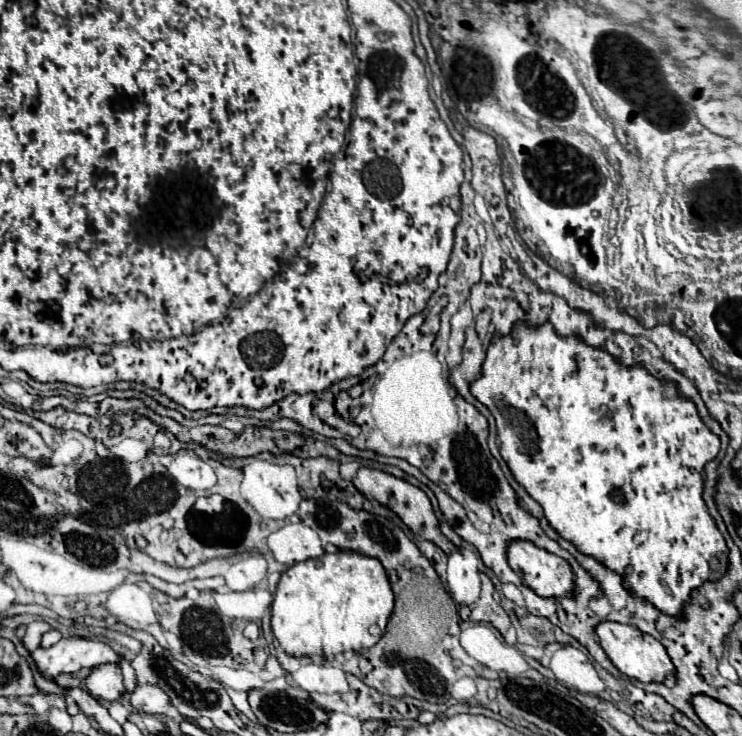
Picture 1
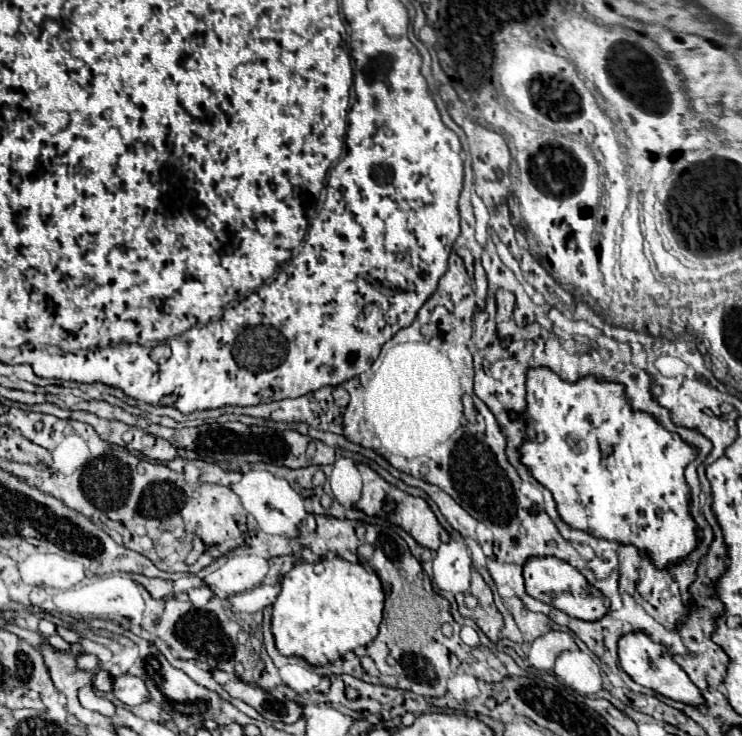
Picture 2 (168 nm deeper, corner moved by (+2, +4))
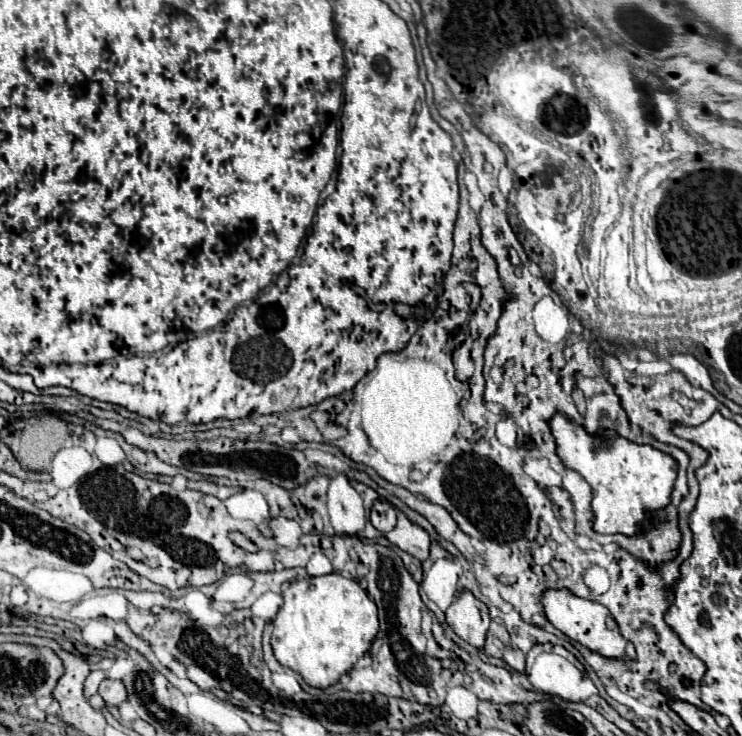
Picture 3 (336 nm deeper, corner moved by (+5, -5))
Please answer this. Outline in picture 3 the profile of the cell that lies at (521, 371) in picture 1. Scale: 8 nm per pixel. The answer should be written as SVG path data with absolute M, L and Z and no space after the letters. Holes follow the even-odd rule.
M554 415L550 427L558 443L560 459L566 467L578 471L594 491L594 529L598 533L634 535L638 527L648 523L648 511L662 509L670 503L672 485L678 473L676 461L670 455L650 445L636 445L618 435L610 435L610 431L594 439L586 435L582 427L570 423L566 415Z

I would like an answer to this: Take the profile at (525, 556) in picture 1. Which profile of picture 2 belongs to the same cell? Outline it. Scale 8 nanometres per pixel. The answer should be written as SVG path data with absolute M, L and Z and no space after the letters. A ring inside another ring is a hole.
M555 556L527 558L523 564L523 580L525 580L525 590L529 596L567 612L569 616L575 616L581 620L597 620L607 612L601 592L597 588L591 588L585 576L561 558L555 558Z

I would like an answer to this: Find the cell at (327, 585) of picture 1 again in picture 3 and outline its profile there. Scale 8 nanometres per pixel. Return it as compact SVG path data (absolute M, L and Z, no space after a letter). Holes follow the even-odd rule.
M338 573L294 581L282 597L284 605L272 623L272 649L278 663L300 673L310 687L326 689L338 683L370 649L378 633L374 601L358 581Z

